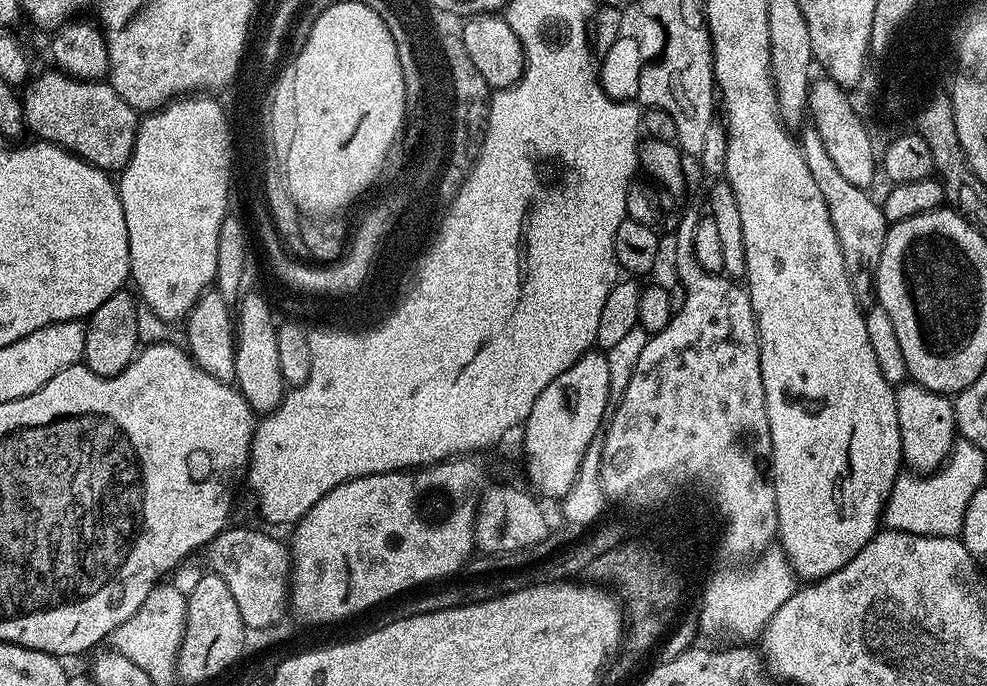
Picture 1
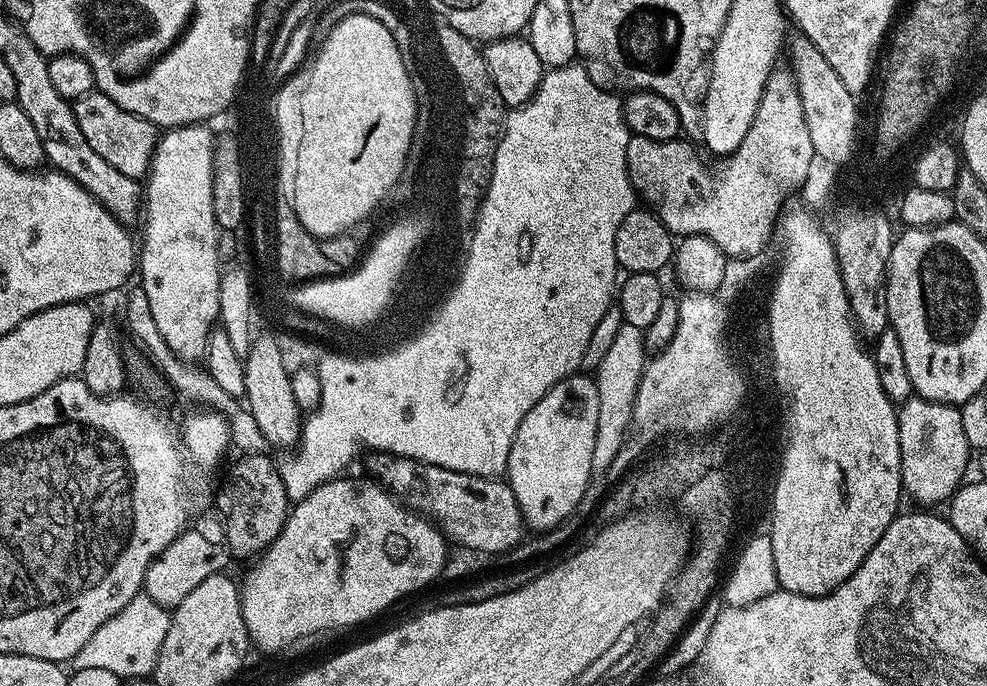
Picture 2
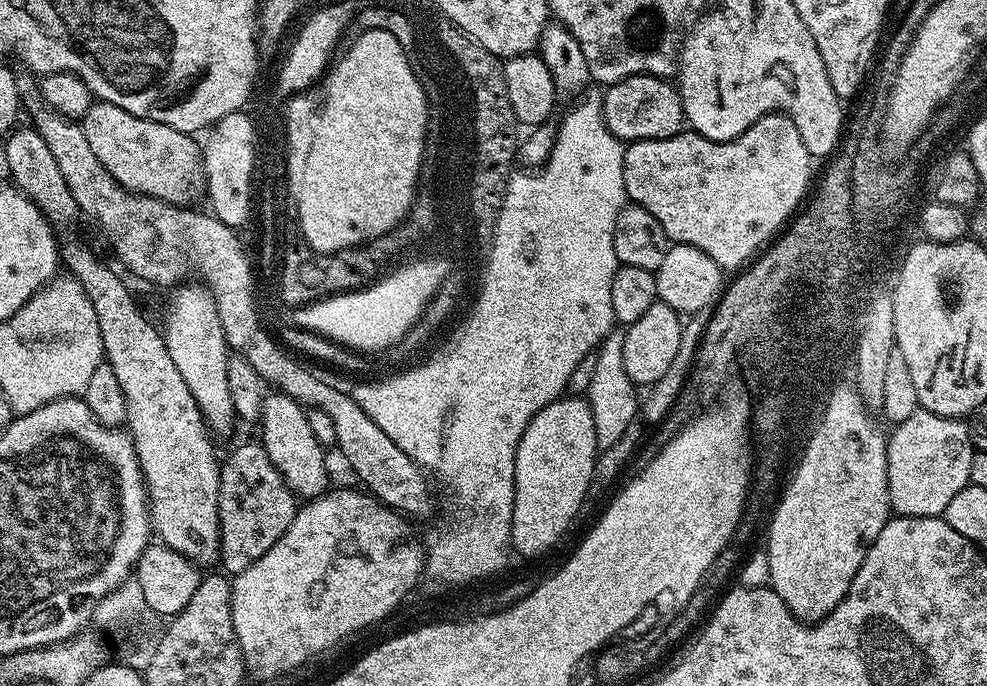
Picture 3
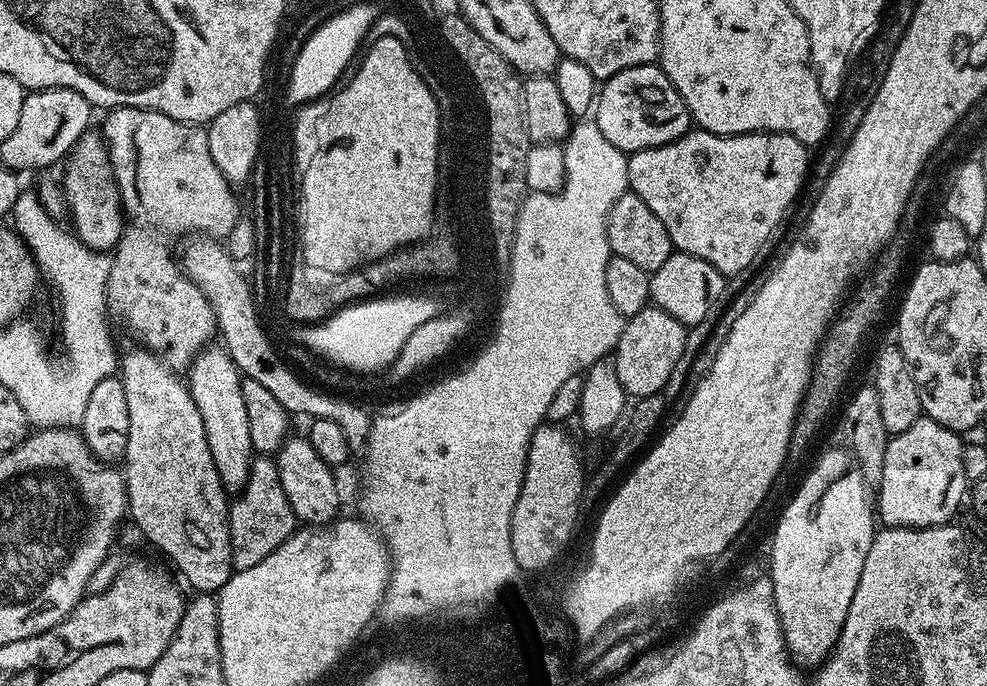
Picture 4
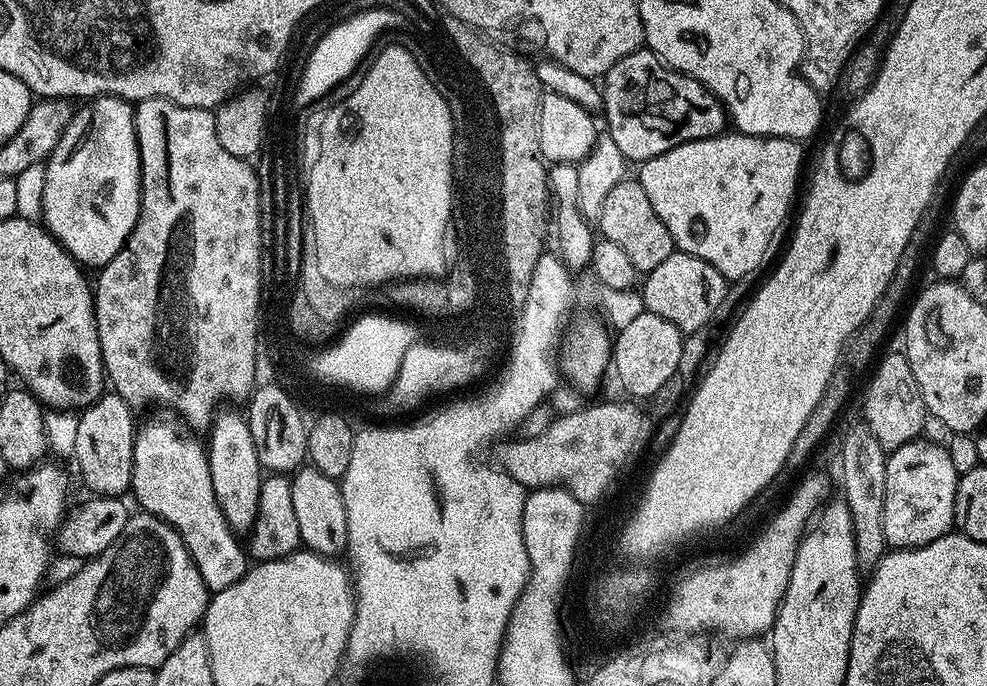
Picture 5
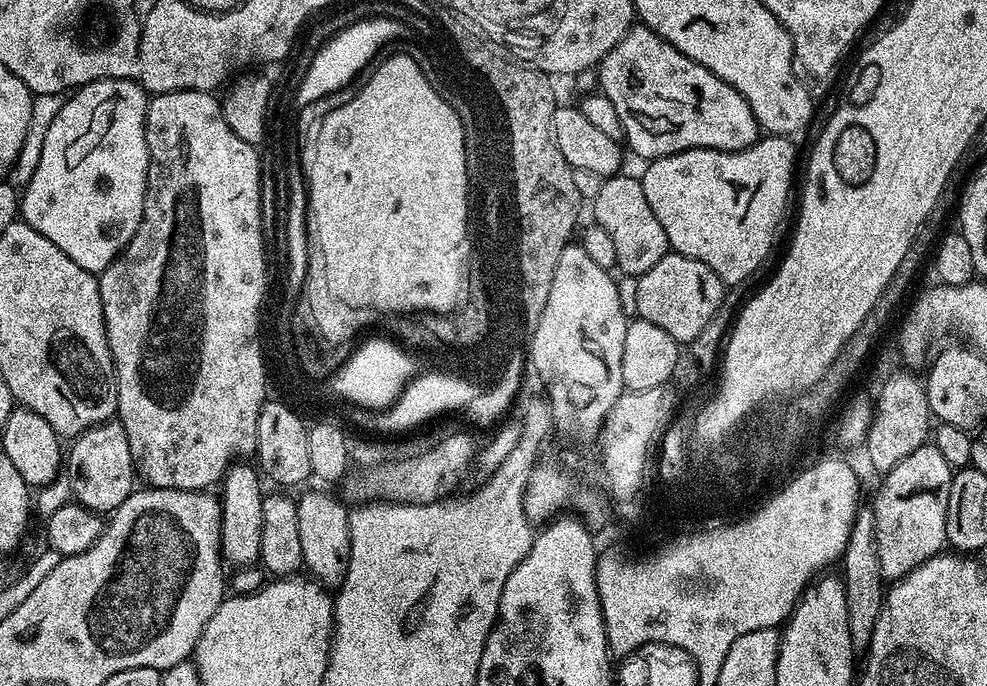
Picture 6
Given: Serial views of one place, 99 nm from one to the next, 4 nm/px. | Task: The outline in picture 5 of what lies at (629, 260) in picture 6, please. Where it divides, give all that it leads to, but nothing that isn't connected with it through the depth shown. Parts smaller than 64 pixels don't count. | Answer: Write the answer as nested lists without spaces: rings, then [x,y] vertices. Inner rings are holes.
[[[639,179],[620,180],[608,188],[606,202],[602,202],[600,207],[598,223],[599,235],[603,239],[615,242],[630,257],[630,263],[635,266],[637,273],[647,274],[654,270],[654,266],[666,262],[666,258],[670,258],[674,250],[670,230],[666,230],[662,218],[658,218],[658,213],[650,203],[646,190],[642,190]]]

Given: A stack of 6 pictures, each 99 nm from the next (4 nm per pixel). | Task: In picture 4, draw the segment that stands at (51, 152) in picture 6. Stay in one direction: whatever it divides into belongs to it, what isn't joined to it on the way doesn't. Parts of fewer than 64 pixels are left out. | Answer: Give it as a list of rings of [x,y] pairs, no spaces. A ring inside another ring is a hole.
[[[89,130],[84,133],[80,141],[73,146],[67,157],[68,169],[64,172],[62,187],[68,201],[70,221],[76,229],[74,234],[81,244],[87,248],[93,248],[96,252],[111,253],[120,243],[126,229],[126,216],[122,211],[120,194],[116,191],[116,179],[112,176],[112,165],[108,163],[108,145],[104,143],[104,137],[99,131]]]

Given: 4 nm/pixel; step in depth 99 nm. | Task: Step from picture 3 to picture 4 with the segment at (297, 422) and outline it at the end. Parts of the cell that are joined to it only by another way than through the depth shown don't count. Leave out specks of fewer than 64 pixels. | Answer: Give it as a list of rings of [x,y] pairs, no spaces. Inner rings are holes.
[[[289,435],[284,445],[274,456],[280,477],[282,478],[282,490],[286,490],[286,499],[294,510],[297,521],[308,526],[331,524],[341,515],[340,512],[340,488],[336,485],[337,473],[322,458],[318,458],[314,446],[303,435]]]

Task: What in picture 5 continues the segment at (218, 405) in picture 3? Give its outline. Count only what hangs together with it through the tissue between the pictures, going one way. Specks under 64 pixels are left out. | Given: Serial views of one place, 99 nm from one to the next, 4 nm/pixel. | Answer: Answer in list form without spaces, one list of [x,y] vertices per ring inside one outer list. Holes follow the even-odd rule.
[[[217,411],[207,433],[206,451],[210,466],[210,482],[214,482],[214,498],[222,506],[222,514],[232,531],[237,534],[251,533],[258,514],[258,498],[262,469],[258,462],[258,450],[254,450],[254,437],[243,415],[236,412]]]

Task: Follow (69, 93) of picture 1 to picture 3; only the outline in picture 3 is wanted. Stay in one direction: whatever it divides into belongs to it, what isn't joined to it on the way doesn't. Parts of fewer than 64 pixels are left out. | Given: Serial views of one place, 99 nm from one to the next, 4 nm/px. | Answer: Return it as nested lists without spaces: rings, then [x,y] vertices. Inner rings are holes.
[[[96,100],[86,110],[82,117],[82,127],[86,134],[86,142],[90,142],[90,150],[94,150],[98,162],[110,170],[110,174],[128,192],[137,192],[139,196],[153,196],[159,200],[166,200],[169,204],[188,206],[196,195],[201,195],[205,187],[204,165],[202,163],[202,148],[196,144],[187,132],[174,130],[174,126],[166,126],[162,122],[143,120],[126,110],[122,106],[114,106],[105,100]]]

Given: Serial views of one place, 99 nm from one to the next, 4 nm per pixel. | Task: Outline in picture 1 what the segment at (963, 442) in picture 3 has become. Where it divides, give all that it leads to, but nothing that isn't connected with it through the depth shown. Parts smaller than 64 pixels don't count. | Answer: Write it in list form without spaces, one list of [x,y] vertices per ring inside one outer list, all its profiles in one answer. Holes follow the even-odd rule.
[[[905,382],[895,389],[898,426],[900,427],[900,451],[903,463],[913,473],[927,474],[944,465],[952,446],[958,439],[953,401],[945,393],[935,392],[915,382]]]

